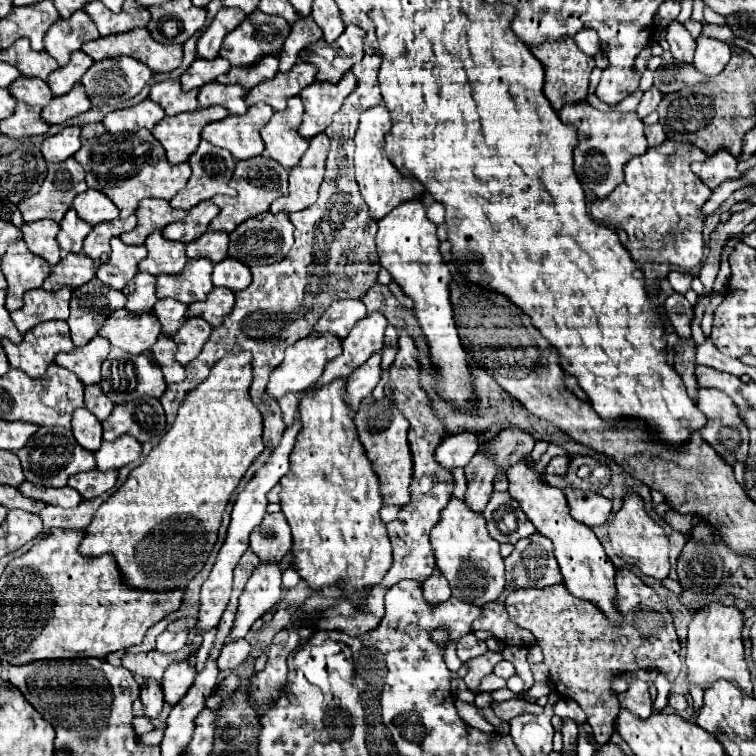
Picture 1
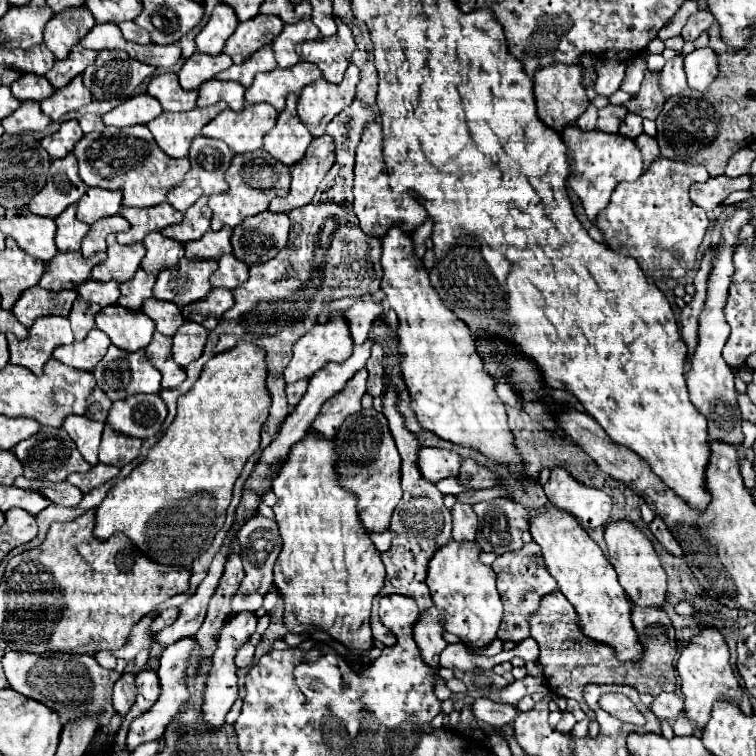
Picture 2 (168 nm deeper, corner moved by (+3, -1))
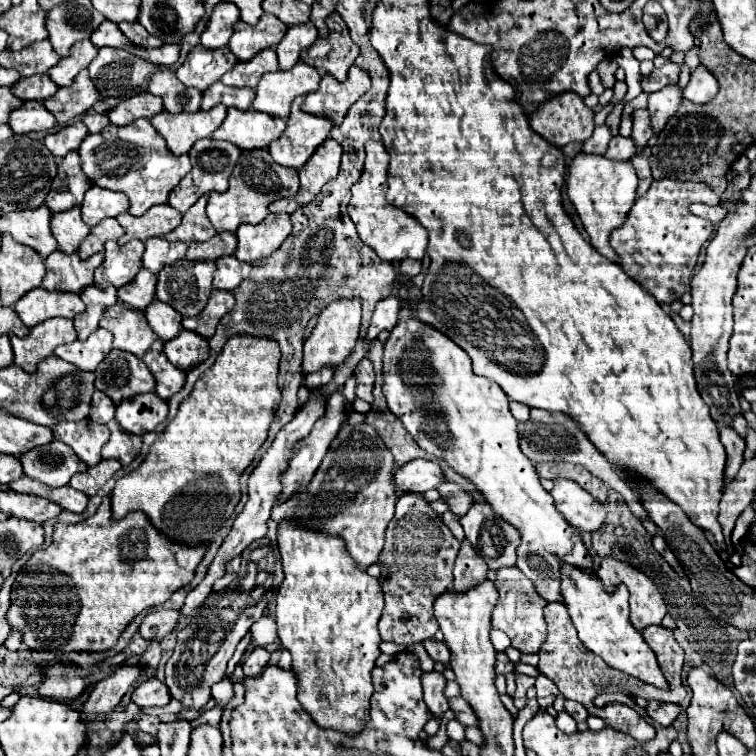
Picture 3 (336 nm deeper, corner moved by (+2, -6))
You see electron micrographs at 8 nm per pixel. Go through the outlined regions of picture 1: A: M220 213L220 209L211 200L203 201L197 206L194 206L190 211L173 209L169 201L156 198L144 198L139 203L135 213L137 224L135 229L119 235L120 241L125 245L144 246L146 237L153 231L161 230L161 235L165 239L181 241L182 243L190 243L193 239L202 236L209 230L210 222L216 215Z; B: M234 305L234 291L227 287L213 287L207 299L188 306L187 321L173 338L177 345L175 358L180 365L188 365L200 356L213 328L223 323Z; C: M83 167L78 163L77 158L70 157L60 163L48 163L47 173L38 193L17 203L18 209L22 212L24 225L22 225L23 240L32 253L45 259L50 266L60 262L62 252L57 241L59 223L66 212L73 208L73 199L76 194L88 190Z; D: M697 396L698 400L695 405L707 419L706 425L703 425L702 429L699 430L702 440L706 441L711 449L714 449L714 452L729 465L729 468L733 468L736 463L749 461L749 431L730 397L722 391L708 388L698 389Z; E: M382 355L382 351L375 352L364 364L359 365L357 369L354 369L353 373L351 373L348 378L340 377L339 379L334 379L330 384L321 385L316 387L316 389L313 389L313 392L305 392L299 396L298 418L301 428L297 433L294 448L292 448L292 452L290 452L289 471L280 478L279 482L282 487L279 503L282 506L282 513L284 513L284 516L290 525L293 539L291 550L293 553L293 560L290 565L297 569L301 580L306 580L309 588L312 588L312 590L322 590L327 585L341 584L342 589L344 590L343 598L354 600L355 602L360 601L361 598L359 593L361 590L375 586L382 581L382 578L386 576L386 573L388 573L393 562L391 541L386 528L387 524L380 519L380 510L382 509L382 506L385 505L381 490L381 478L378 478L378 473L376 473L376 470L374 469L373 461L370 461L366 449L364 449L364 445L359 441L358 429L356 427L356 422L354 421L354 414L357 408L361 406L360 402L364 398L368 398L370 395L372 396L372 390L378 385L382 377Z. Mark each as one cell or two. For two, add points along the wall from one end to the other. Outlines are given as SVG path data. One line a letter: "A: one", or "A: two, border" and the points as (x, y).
A: two, border (187, 212), (183, 219), (174, 220), (160, 229)
B: two, border (187, 318), (199, 316), (213, 327)
C: two, border (24, 222), (46, 218), (58, 224)
D: one
E: two, border (347, 378), (344, 397), (355, 411)

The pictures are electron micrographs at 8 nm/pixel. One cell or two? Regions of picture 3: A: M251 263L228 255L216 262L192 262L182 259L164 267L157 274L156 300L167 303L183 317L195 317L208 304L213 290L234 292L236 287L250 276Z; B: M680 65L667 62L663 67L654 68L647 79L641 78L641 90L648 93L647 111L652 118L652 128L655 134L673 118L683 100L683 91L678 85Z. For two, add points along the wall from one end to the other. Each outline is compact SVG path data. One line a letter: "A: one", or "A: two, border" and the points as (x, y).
A: two, border (215, 262), (216, 267), (212, 277), (213, 289)
B: two, border (677, 83), (671, 83), (649, 94)

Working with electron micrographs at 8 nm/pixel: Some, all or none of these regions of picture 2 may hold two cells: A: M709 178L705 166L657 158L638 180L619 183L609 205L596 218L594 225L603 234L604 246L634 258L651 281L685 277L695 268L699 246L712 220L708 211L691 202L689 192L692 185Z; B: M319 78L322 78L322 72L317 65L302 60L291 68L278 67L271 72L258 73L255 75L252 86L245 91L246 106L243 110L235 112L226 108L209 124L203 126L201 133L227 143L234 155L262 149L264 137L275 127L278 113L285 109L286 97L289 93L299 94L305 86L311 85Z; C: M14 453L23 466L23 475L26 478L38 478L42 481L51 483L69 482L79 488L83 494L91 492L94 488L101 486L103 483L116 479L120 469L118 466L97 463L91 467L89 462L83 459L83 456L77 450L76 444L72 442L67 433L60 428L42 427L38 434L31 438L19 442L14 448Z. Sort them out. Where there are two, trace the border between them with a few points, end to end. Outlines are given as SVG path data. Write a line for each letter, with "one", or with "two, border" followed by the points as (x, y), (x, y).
A: one
B: two, border (246, 105), (266, 102), (278, 112)
C: two, border (92, 467), (83, 472), (73, 472), (66, 480)

